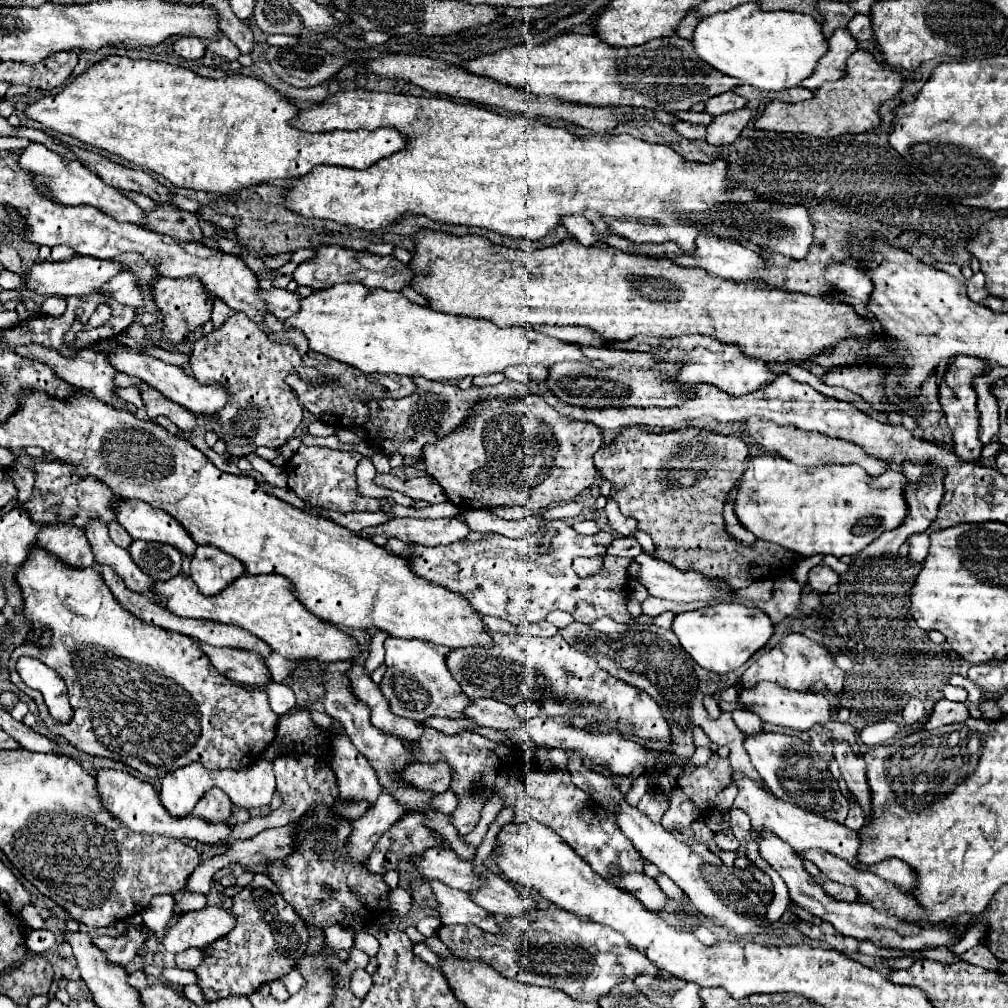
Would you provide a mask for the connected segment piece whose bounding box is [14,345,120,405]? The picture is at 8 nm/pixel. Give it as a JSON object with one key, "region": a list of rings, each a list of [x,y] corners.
{"region":[[[26,345],[26,347],[14,347],[14,351],[18,355],[24,355],[24,357],[32,357],[36,361],[42,361],[42,363],[48,363],[54,373],[58,377],[62,377],[64,381],[68,381],[70,385],[76,385],[80,389],[88,389],[92,391],[100,401],[112,405],[114,401],[118,401],[120,397],[116,395],[116,385],[114,385],[114,375],[118,375],[118,371],[112,367],[112,363],[108,361],[108,353],[106,351],[96,351],[96,349],[80,349],[74,357],[64,357],[60,355],[58,351],[54,349],[46,349],[46,347],[40,347],[40,345]]]}

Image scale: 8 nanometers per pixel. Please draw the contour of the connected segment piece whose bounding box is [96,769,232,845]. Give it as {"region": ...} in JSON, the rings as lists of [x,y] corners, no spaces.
{"region":[[[100,769],[96,773],[96,779],[98,779],[98,789],[100,789],[104,807],[114,817],[118,817],[126,827],[132,827],[134,831],[148,833],[148,835],[156,833],[156,835],[164,835],[164,837],[172,837],[172,839],[188,839],[188,841],[196,839],[204,845],[216,845],[220,841],[226,841],[228,833],[232,833],[232,825],[228,821],[210,823],[210,821],[204,821],[194,815],[186,815],[186,819],[176,819],[174,815],[168,815],[168,811],[164,811],[164,805],[160,803],[160,793],[154,789],[154,785],[136,779],[134,775],[130,775],[126,771]]]}

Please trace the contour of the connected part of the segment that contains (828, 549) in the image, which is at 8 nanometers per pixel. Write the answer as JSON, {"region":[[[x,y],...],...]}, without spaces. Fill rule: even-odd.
{"region":[[[778,455],[752,457],[746,473],[740,479],[740,489],[736,495],[736,515],[746,529],[756,537],[778,543],[788,551],[810,557],[816,553],[834,557],[854,557],[868,543],[880,537],[884,531],[892,531],[904,523],[908,515],[908,503],[904,499],[904,473],[894,465],[888,465],[884,475],[872,479],[860,465],[822,465],[822,467],[796,467],[794,463]]]}

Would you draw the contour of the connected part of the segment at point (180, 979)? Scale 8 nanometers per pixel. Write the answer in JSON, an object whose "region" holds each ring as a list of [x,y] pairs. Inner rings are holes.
{"region":[[[164,967],[162,969],[162,979],[168,983],[168,985],[190,985],[190,983],[196,983],[198,977],[194,971],[184,971],[184,969],[168,969]]]}

